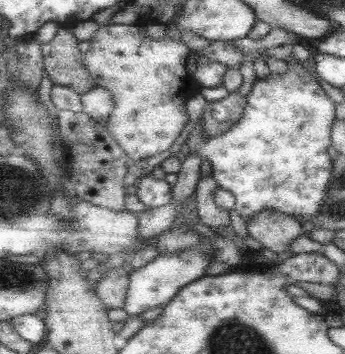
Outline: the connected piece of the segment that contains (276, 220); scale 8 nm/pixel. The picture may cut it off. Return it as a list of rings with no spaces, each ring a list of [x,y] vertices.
[[[265,210],[250,218],[246,223],[249,236],[257,240],[262,248],[272,250],[276,254],[282,254],[289,250],[288,246],[305,234],[302,224],[295,218]]]

